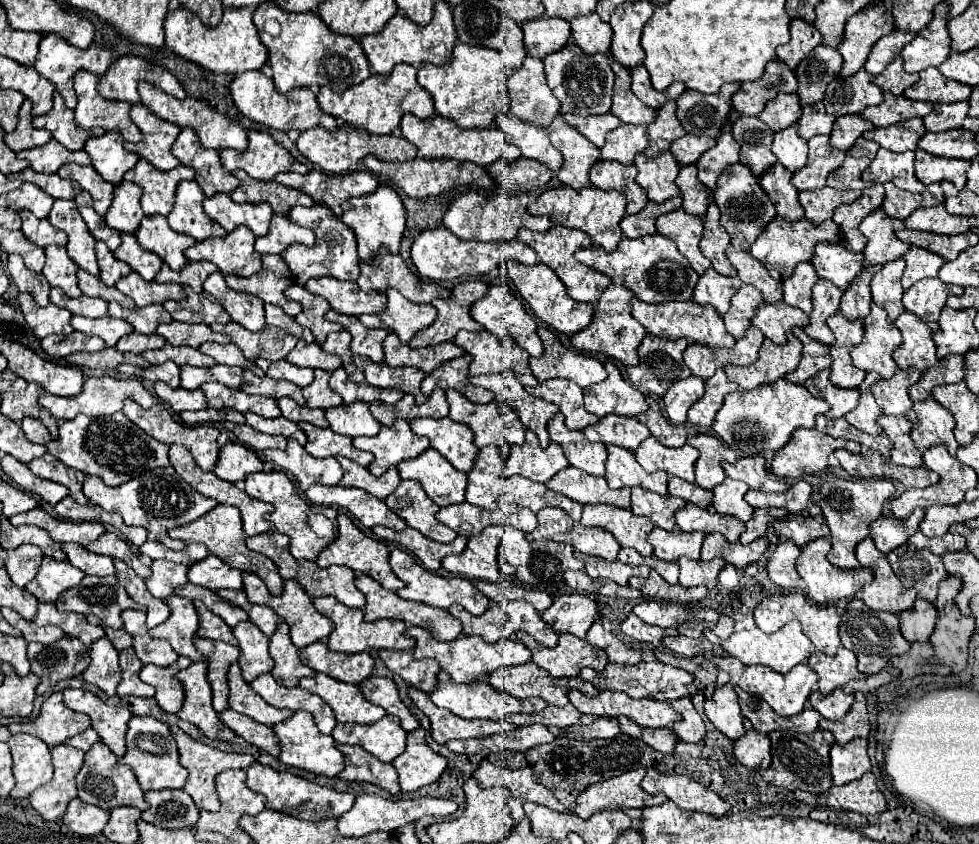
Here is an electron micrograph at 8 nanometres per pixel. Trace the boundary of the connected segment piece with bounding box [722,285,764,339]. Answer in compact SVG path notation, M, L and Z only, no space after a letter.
M742 285L738 293L734 293L732 297L728 313L722 317L726 331L730 331L736 339L740 339L744 331L750 327L750 317L754 315L756 307L760 307L762 303L764 299L758 289L754 289L752 285Z

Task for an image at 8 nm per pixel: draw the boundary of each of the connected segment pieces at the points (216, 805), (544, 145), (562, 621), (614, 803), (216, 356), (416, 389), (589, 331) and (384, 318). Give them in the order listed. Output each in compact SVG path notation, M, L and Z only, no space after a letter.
M170 727L170 733L178 745L178 753L180 753L180 765L184 765L188 769L188 781L184 785L184 791L194 799L196 807L198 809L204 809L204 811L218 811L220 809L220 801L218 801L218 795L216 795L216 789L214 789L214 777L220 773L220 771L226 771L226 769L248 769L256 759L252 755L242 755L242 753L224 753L220 749L214 749L214 747L208 747L204 743L198 743L194 739L190 739L182 729L178 727Z
M498 115L498 125L504 131L506 139L516 145L526 159L536 159L548 165L552 171L558 171L562 165L562 153L552 147L544 129L538 125L528 125L528 121L520 121L518 117Z
M560 595L552 607L542 613L542 619L556 633L572 633L580 639L586 637L590 625L596 621L596 603L586 595Z
M632 769L624 775L612 777L608 781L600 781L584 789L576 797L574 813L582 819L590 819L594 813L602 809L628 809L628 807L652 807L662 805L668 799L658 793L650 795L640 787L642 777L646 775L646 769Z
M202 343L198 349L200 349L200 353L210 355L216 363L222 363L222 365L238 365L242 369L252 369L256 375L264 375L264 371L254 361L248 361L234 343L228 343L228 345Z
M354 355L354 365L364 371L366 383L382 389L400 389L402 393L412 393L420 403L426 401L426 395L420 391L420 383L426 373L416 367L388 367L386 363L374 363L368 357Z
M612 279L610 287L602 293L602 299L594 307L592 323L586 329L582 329L570 337L572 347L578 351L586 351L586 353L604 353L608 357L614 357L616 361L620 361L626 367L638 365L636 349L638 349L640 341L646 337L646 329L630 313L632 297L634 297L634 293L628 287L624 287L620 279Z
M386 289L386 309L382 313L360 315L360 321L366 327L384 327L392 329L404 343L408 343L416 331L432 325L436 319L436 309L432 305L418 305L408 301L396 289Z

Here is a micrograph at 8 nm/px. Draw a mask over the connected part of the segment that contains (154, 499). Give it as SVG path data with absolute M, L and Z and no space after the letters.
M160 467L160 469L146 471L146 473L142 473L142 477L130 479L128 483L124 483L120 487L108 487L98 477L86 477L84 485L82 485L82 491L92 505L98 505L110 513L122 515L126 525L144 527L162 545L166 545L168 549L174 549L174 551L180 551L184 547L184 543L170 539L168 529L186 525L186 523L206 515L214 505L218 505L214 499L206 499L204 495L196 493L190 485L186 485L172 467Z

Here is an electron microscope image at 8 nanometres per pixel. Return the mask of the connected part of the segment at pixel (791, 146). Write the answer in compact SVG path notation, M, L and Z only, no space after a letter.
M790 125L782 131L778 131L774 135L774 143L772 143L774 155L788 171L800 169L806 163L806 155L808 155L808 143L796 131L798 131L796 125Z

